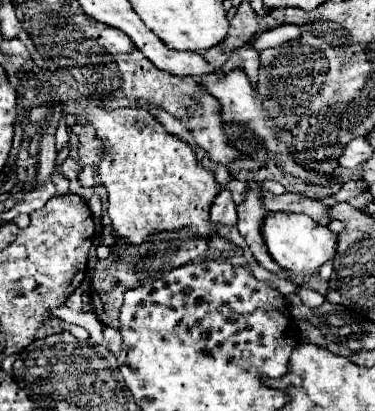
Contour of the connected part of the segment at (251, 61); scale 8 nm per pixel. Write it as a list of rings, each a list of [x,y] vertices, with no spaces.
[[[243,45],[241,49],[233,51],[233,55],[229,57],[227,65],[221,67],[221,73],[227,75],[233,69],[243,69],[245,75],[249,77],[251,85],[257,85],[257,69],[259,69],[259,53],[255,49],[251,49],[249,45]]]

